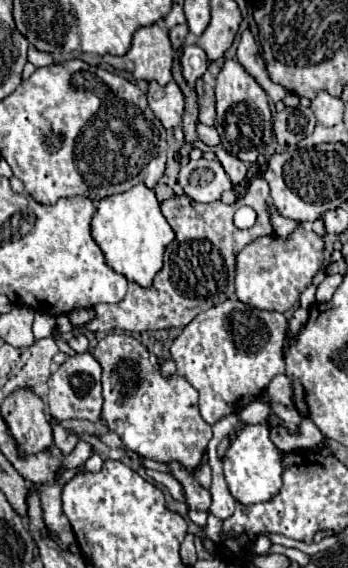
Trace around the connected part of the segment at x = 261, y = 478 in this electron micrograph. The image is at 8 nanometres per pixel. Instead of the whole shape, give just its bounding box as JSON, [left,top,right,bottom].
[222,424,286,506]

